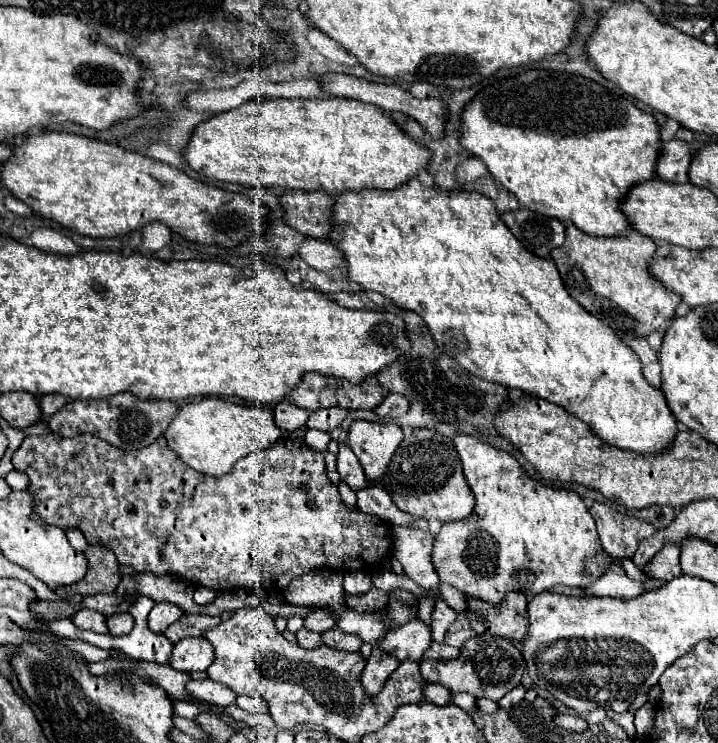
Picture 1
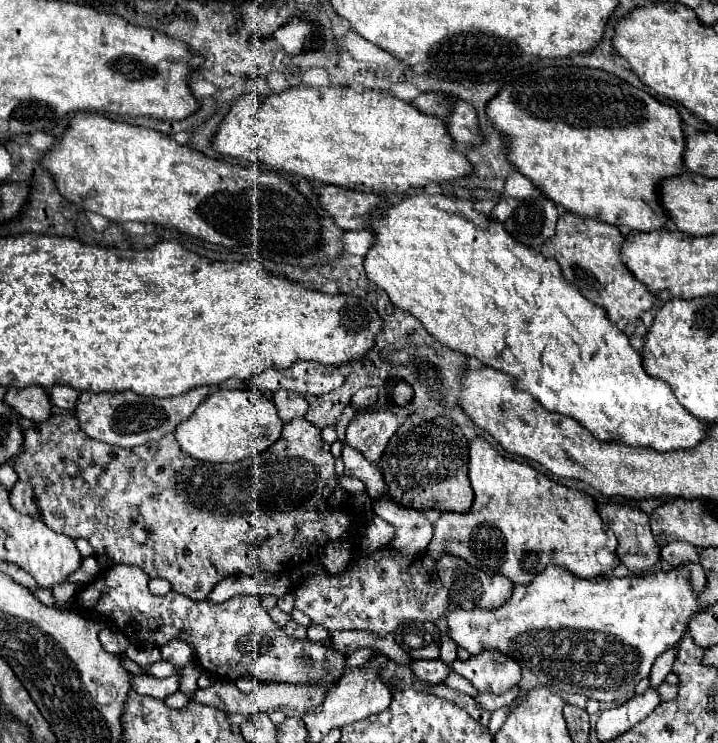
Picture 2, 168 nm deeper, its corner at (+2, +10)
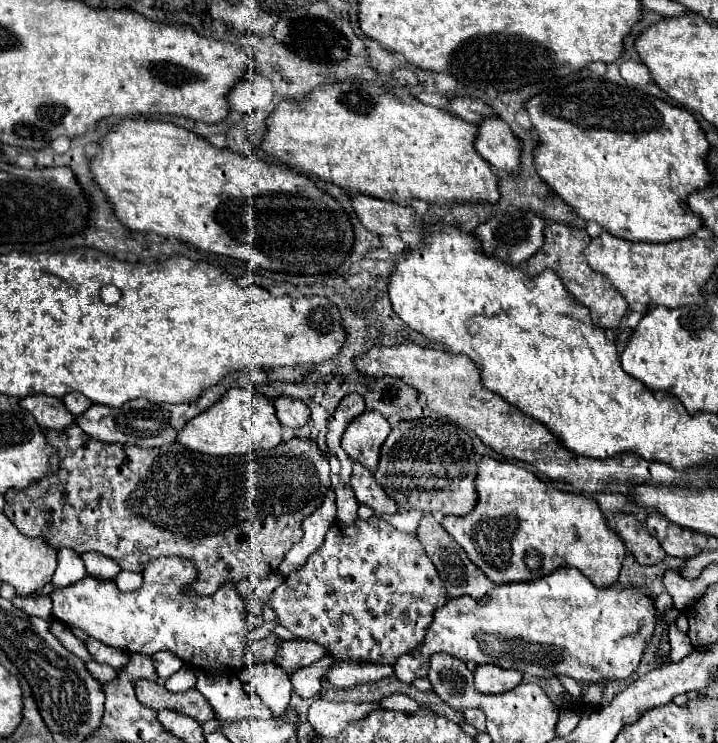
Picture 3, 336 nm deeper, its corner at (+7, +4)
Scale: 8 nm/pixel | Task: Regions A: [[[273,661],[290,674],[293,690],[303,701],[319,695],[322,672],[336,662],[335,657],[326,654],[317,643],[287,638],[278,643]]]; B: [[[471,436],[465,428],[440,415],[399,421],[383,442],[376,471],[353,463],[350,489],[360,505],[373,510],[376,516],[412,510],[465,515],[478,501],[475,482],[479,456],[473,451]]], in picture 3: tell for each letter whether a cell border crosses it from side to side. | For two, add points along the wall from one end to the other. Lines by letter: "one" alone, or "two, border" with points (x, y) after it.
A: two, border (326, 655), (315, 662), (298, 668), (290, 674)
B: two, border (374, 472), (373, 475), (377, 484), (395, 503), (398, 511)

